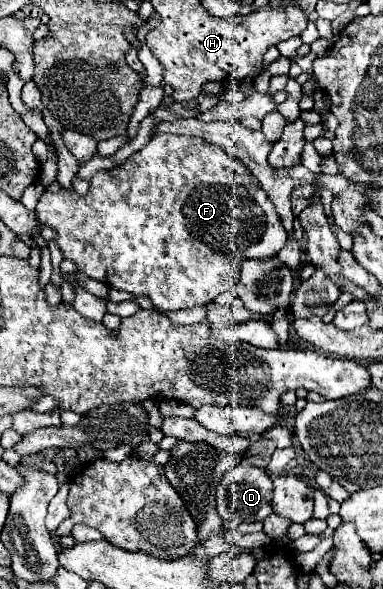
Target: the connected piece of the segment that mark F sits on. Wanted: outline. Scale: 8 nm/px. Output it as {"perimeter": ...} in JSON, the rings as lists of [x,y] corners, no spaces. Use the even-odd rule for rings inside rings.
{"perimeter":[[[170,133],[154,135],[150,143],[128,157],[124,165],[98,171],[90,179],[86,197],[78,197],[74,191],[66,189],[60,189],[60,193],[44,191],[36,205],[36,217],[40,223],[58,231],[56,243],[64,257],[78,265],[78,271],[92,279],[106,281],[120,291],[148,295],[162,311],[210,303],[216,295],[224,293],[224,287],[220,287],[222,281],[236,283],[240,279],[242,259],[272,257],[286,241],[286,229],[272,201],[240,159],[230,157],[224,149],[202,137]]]}

